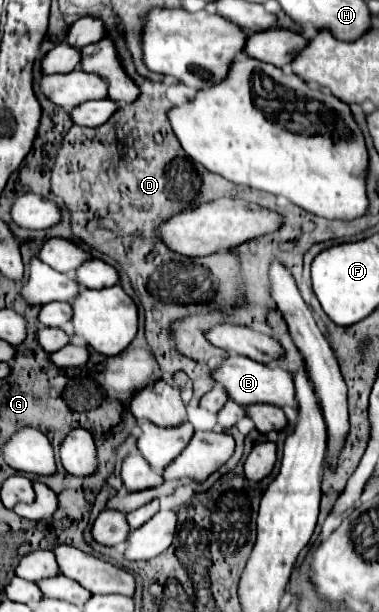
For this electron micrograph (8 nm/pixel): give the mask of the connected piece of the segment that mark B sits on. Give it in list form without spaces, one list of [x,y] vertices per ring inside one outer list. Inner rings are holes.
[[[229,356],[215,372],[213,378],[217,380],[217,384],[225,386],[227,394],[231,400],[235,400],[237,404],[251,406],[251,404],[273,404],[273,406],[291,406],[293,410],[299,408],[299,404],[295,404],[295,384],[293,384],[293,374],[277,368],[277,366],[265,366],[259,364],[251,358],[245,356]]]

